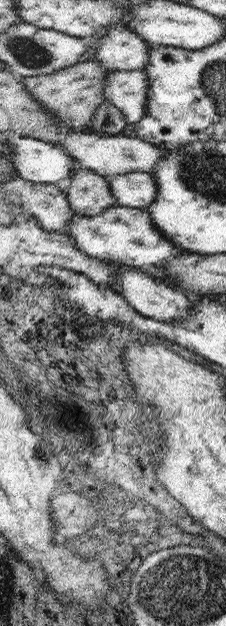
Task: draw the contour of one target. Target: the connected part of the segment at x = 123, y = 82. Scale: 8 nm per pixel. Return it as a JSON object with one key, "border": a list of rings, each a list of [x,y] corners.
{"border":[[[142,70],[109,71],[105,77],[105,103],[121,110],[125,122],[139,122],[148,108],[149,74]]]}

